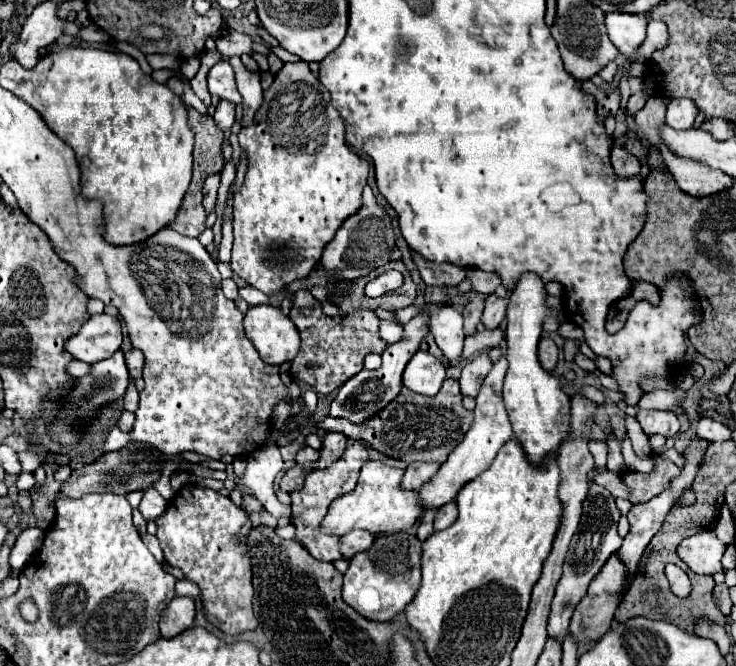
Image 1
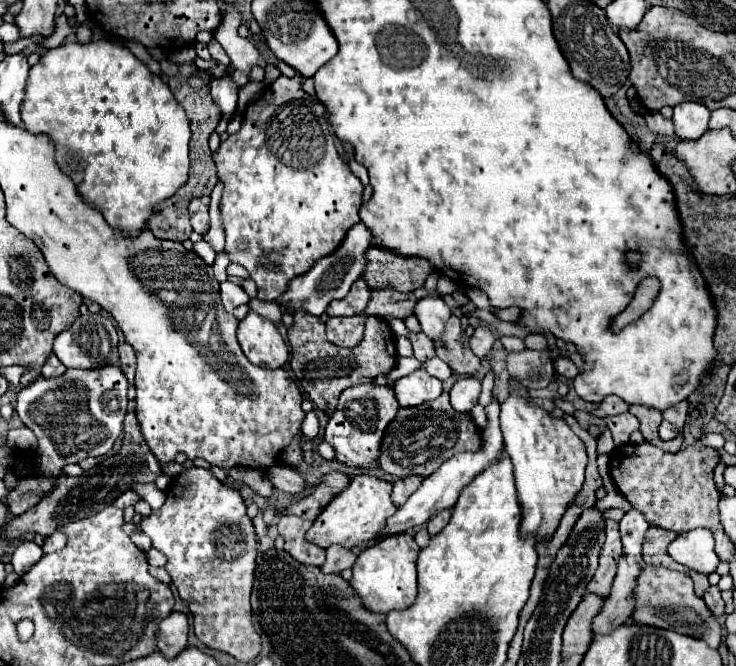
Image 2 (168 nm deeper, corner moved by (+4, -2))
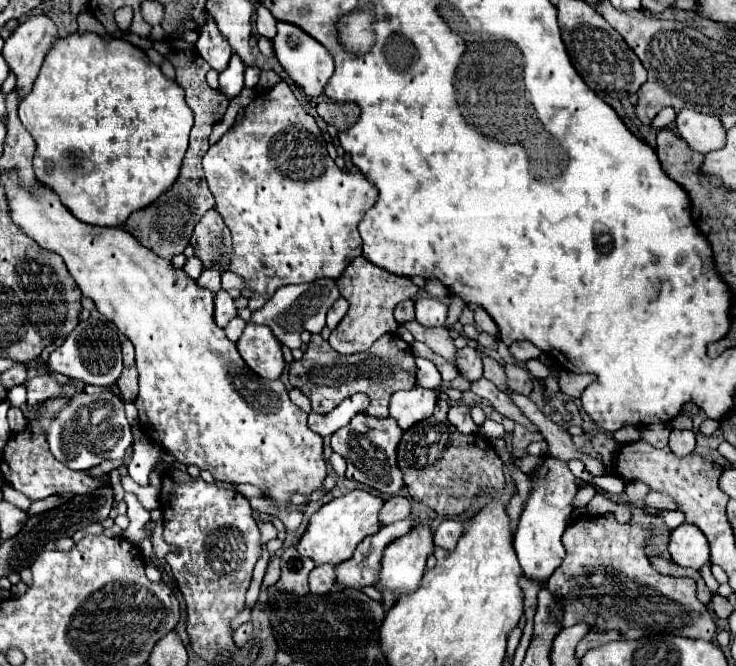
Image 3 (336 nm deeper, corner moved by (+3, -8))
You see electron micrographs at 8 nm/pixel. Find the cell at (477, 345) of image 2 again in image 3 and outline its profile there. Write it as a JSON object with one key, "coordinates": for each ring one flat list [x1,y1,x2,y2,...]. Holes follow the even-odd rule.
{"coordinates":[[461,348,457,352,457,364,459,364,459,372,463,378,467,380,477,380,483,376,483,360,477,348]]}

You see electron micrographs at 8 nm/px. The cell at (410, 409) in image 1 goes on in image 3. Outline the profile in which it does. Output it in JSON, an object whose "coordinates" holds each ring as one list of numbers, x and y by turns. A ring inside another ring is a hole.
{"coordinates":[[439,400,431,418,403,432,397,448,397,464,411,498,423,502,441,516,455,516,471,506,473,496,481,488,503,488,505,476,503,460,495,454,491,444,479,434,459,432,447,420,447,408,449,402]]}

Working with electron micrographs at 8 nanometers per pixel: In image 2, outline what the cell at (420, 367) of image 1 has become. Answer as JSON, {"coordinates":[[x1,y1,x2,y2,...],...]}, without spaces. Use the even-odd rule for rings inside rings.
{"coordinates":[[418,368,410,376,404,376,394,384,394,396,400,408,410,408,436,400,440,394,442,394,442,382,430,376,424,368]]}

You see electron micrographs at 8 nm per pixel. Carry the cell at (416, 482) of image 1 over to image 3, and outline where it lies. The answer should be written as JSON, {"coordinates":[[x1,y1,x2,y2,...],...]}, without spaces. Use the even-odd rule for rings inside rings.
{"coordinates":[[391,496,387,498,385,506,381,508,379,520,381,524,391,524,395,520,403,520,411,514,411,500,405,496]]}

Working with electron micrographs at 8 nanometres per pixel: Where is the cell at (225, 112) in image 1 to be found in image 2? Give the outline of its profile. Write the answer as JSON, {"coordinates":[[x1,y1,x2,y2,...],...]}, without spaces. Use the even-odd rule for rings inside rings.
{"coordinates":[[226,74,222,78,214,78,210,82,210,92,214,102,222,108,222,114,232,114,238,102,238,86,234,84,232,76]]}

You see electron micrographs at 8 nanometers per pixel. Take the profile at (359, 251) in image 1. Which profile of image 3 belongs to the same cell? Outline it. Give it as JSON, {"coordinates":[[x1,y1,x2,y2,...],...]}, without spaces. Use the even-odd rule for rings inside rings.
{"coordinates":[[321,278,311,284,307,282,307,284,297,284,297,286,285,286,285,288,279,288,261,310,253,312,251,322,269,326,281,344,289,348,299,348,301,328,309,330,311,334,321,334,321,330,325,328,325,314,333,306,333,302,337,302,339,298,341,294,337,288,337,280,333,278]]}

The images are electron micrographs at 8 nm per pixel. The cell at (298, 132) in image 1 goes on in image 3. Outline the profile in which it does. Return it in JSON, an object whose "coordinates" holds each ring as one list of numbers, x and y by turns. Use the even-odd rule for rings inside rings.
{"coordinates":[[287,82,253,98,245,108,241,124,223,134,203,158,205,180,215,196,215,210,221,212,233,238,229,272,245,278,253,290,249,310,259,310,285,284,303,284,317,278,339,278,347,264,361,256,361,236,357,224,375,204,377,190,363,174,351,174,337,168,331,160,325,138,311,114,297,102]]}

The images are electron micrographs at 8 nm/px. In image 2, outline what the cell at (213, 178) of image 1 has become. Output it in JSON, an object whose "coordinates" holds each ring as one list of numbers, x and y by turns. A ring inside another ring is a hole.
{"coordinates":[[208,196,194,198,194,202,190,202,190,222,192,222,194,232,198,232,198,234,206,234,210,228,208,204,210,204]]}

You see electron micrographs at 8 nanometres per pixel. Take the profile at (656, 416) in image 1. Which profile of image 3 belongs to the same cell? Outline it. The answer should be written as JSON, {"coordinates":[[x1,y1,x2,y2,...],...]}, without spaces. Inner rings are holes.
{"coordinates":[[671,430,669,436,669,448,677,456,687,456,695,448,695,434,691,430]]}

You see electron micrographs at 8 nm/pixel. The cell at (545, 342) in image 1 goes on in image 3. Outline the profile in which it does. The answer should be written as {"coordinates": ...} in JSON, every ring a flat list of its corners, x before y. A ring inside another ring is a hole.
{"coordinates":[[507,364,505,372,507,372,507,384,511,390,521,392,525,396,529,396,533,392,535,378,531,376,531,372,527,368,523,368,519,364]]}

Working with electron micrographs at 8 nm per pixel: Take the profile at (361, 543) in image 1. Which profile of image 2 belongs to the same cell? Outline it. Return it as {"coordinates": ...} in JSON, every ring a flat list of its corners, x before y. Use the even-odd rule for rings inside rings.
{"coordinates":[[330,546,326,548,326,562,322,564,324,574,338,574,346,568,352,568,356,560,356,554,352,550,346,550,342,546]]}

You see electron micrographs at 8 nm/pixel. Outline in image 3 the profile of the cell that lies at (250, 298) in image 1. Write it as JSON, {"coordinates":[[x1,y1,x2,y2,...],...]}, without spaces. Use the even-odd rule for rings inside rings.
{"coordinates":[[235,316,235,320,231,320,231,322,227,324,225,332,227,332,227,336,229,336,233,342,237,342,239,336,241,336,241,332,243,332,243,328,245,328,245,320,241,320,239,316]]}

